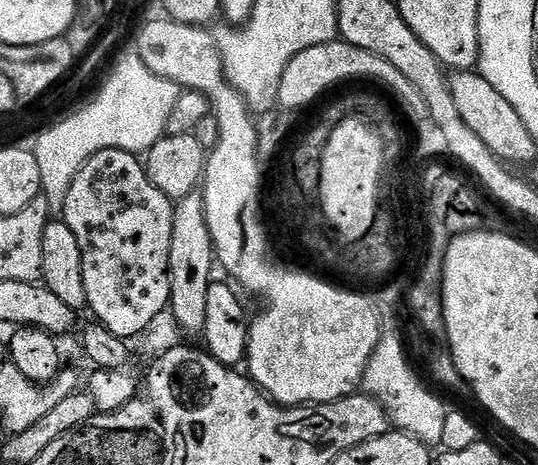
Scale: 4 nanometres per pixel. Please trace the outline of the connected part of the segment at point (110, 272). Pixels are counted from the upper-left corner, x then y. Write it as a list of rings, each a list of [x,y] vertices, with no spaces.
[[[107,148],[91,156],[70,182],[62,219],[70,226],[74,238],[78,238],[78,250],[82,250],[82,282],[86,286],[88,308],[96,315],[93,317],[116,336],[131,338],[142,333],[152,319],[169,307],[173,200],[150,182],[148,169],[137,153]]]

